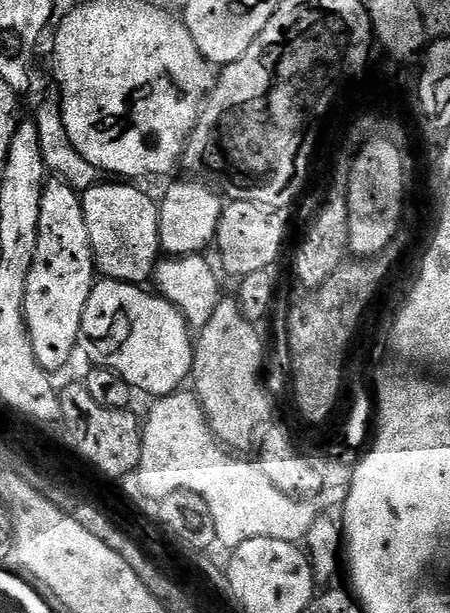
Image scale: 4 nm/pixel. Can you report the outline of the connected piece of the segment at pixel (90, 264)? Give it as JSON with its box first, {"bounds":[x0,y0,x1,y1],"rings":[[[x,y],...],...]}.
{"bounds":[24,178,96,373],"rings":[[[62,178],[47,182],[40,201],[40,225],[36,241],[36,257],[28,273],[28,289],[24,293],[24,317],[32,337],[36,361],[46,371],[57,373],[66,367],[79,350],[84,305],[96,282],[92,241],[88,241],[88,225],[84,225],[84,209],[79,192]]]}

